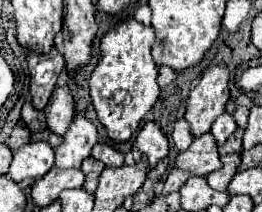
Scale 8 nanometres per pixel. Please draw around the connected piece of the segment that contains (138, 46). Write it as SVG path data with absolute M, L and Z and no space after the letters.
M135 17L119 21L101 39L99 61L91 73L89 89L93 107L97 111L97 119L107 129L107 135L117 143L131 139L141 119L159 97L157 65L149 51L153 41L155 41L153 27L135 21Z

